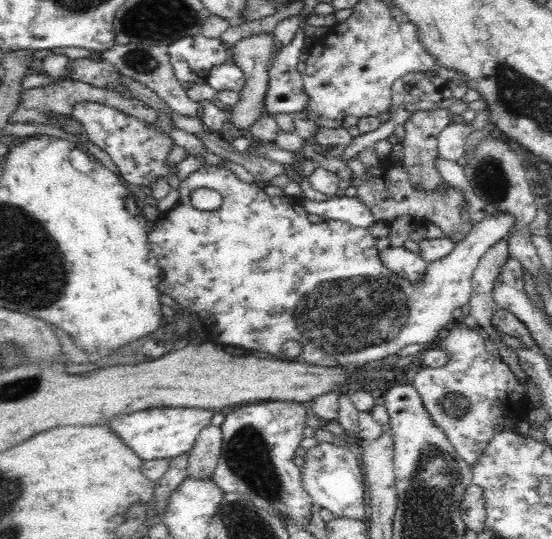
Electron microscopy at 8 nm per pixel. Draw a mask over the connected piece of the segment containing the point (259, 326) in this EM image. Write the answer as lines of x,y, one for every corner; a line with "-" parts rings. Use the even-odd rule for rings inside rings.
202,165
196,171
190,173
188,177
180,180
177,204
171,210
160,213
154,221
152,231
147,233
147,238
149,239
150,250
158,257
159,267
164,272
164,279
159,285
160,293
170,295
176,303
180,303
182,307
186,307
192,313
196,313
204,321
210,339
214,339
216,343
242,347
248,355
252,355
252,353
267,353
272,357
284,360
286,359
286,354
282,352
282,345
286,341
301,341
301,354
299,357
296,356
294,361
307,361
312,365
324,367
358,368
365,363
376,361
376,359
384,359
388,355
397,354
406,345
428,343
446,329
449,321
453,319
452,312
455,309
462,308
471,299
473,273
480,259
500,239
504,239
506,235
510,234
510,229
512,226
517,225
516,222
517,219
514,215
508,212
497,212
480,222
476,222
469,233
465,235
465,238
455,245
454,250
449,255
430,263
427,266
426,274
423,273
423,279
418,284
412,284
412,282
399,277
396,273
390,272
384,266
384,263
378,257
377,237
368,232
368,228
353,226
340,220
323,220
321,223
312,223
308,219
306,208
296,197
283,196
281,192
263,189
254,182
244,182
230,170
219,165
-
198,188
213,189
221,193
223,197
222,205
214,211
200,211
192,207
189,195
191,191

